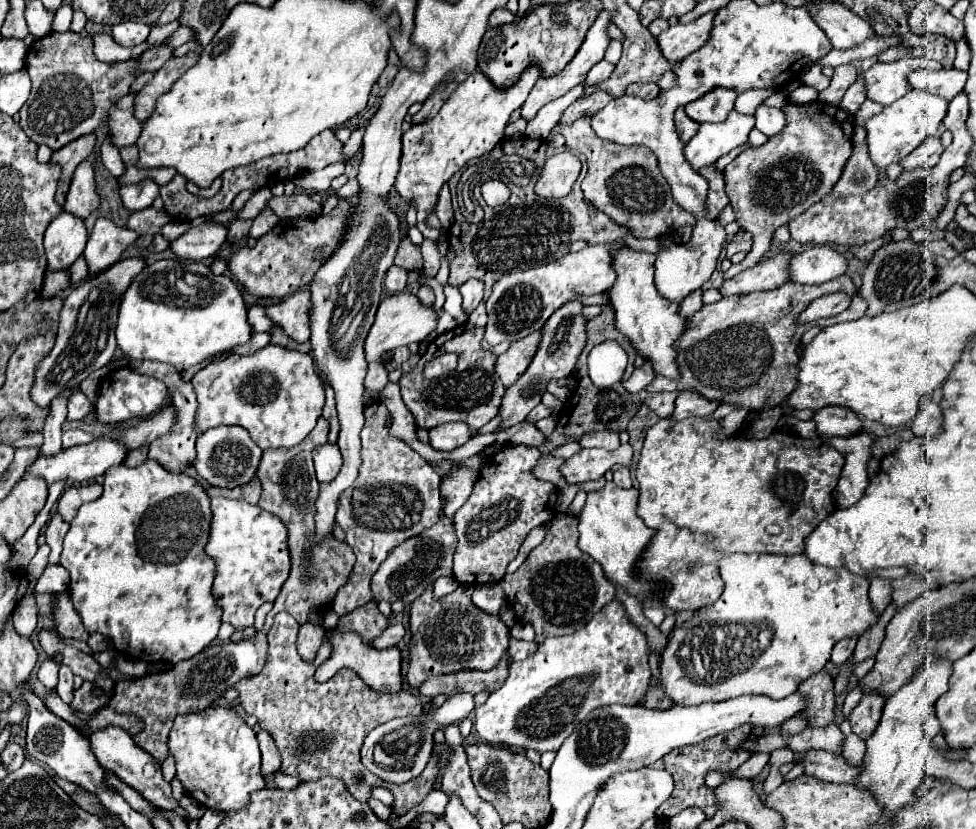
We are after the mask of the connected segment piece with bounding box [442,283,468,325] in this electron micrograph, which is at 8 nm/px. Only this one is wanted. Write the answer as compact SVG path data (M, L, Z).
M446 283L444 286L444 294L446 300L442 310L449 313L457 321L457 324L465 323L468 315L462 309L462 297L459 290Z

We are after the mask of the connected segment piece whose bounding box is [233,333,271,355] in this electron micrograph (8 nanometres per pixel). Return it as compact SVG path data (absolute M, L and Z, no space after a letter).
M253 333L251 341L247 345L239 345L233 349L233 353L239 353L239 355L253 355L255 351L263 349L263 345L269 345L271 343L271 335L269 333Z

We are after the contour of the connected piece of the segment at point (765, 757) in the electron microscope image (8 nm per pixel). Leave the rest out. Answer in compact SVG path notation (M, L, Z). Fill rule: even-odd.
M766 753L752 754L750 759L735 771L735 775L737 775L737 777L745 777L747 779L755 778L768 763L769 757L770 755Z

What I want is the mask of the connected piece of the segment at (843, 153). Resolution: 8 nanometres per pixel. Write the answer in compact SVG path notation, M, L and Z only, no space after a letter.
M787 101L781 111L787 119L785 129L765 145L749 147L739 153L723 171L725 191L737 217L735 221L743 231L753 235L751 251L739 265L731 265L731 269L723 273L725 279L731 279L759 263L763 253L769 249L777 227L787 225L793 217L829 195L833 185L839 181L849 155L853 153L853 113L823 101L813 101L809 105Z

